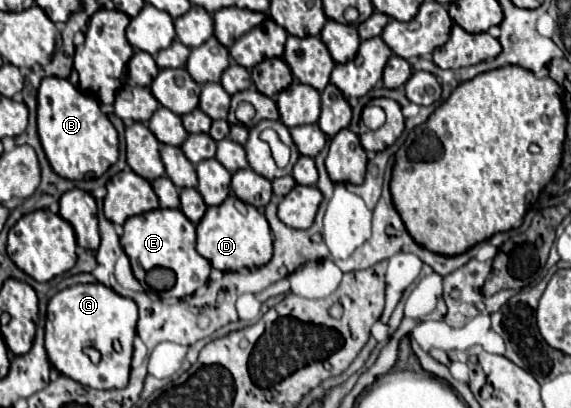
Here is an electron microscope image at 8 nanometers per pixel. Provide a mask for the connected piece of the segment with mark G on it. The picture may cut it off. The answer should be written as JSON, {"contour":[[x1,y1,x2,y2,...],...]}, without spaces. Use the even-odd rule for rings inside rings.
{"contour":[[75,284,57,292,47,306,45,348,51,364,65,376,89,388,125,388,133,356,133,340,137,334,137,304,131,298,117,294,113,288,95,284],[113,340,119,340,123,350,113,350],[85,346,95,346,101,352,101,362,93,364,85,354]]}

